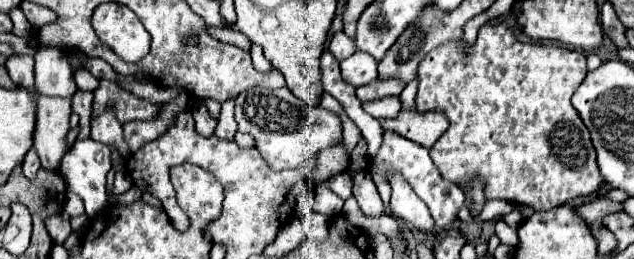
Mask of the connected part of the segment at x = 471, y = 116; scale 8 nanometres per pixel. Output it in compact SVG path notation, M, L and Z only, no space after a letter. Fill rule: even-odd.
M493 20L481 26L477 44L471 46L471 56L463 54L457 44L445 44L429 52L419 64L419 92L415 100L421 114L439 110L449 120L447 132L431 148L431 158L441 176L457 184L467 182L467 178L483 178L487 200L497 198L529 204L535 210L549 210L575 196L595 192L603 182L595 162L595 148L589 130L571 106L571 96L585 74L583 52L519 42L507 22Z

